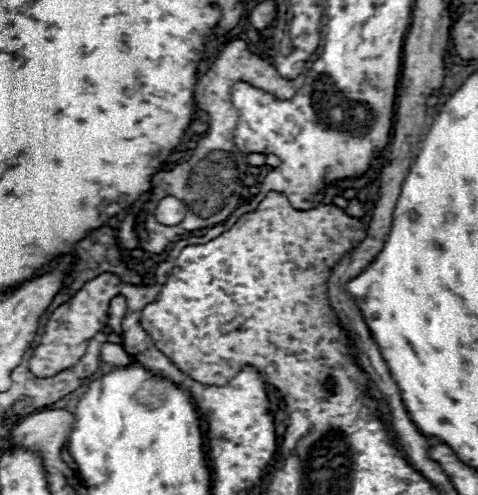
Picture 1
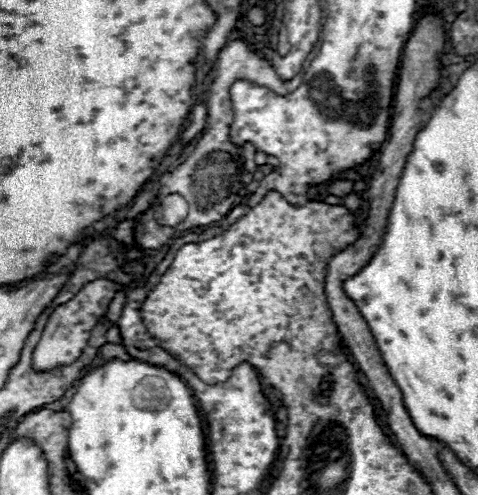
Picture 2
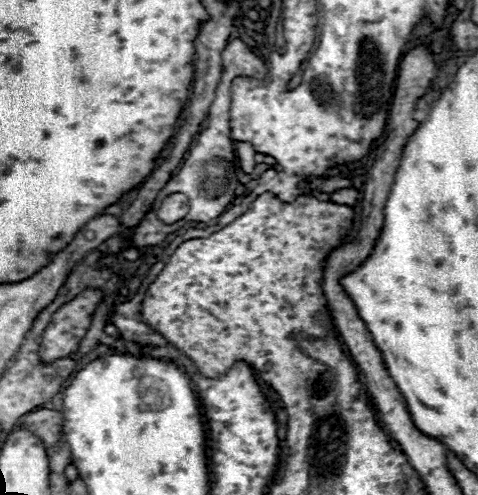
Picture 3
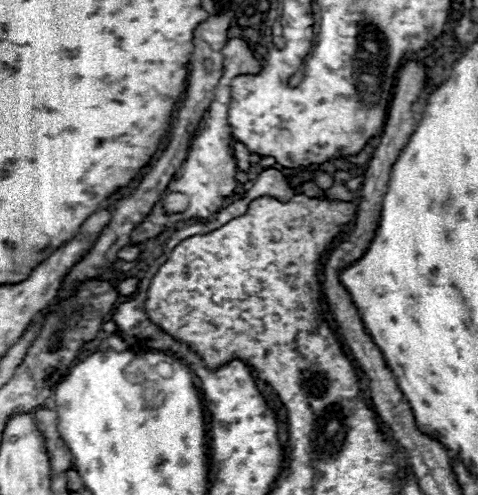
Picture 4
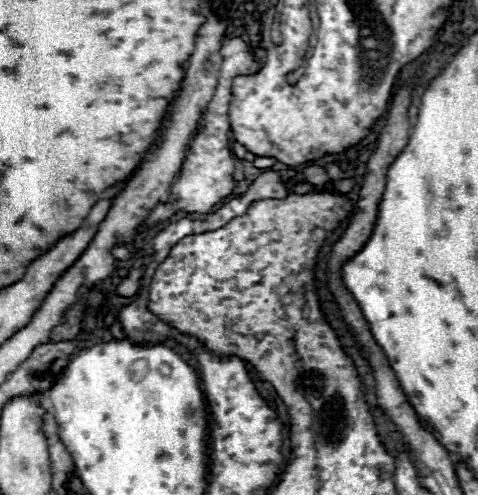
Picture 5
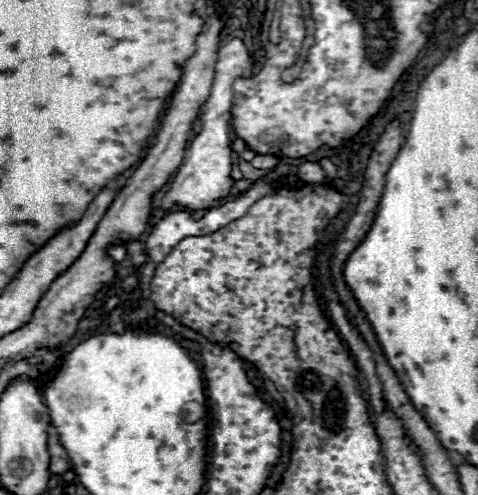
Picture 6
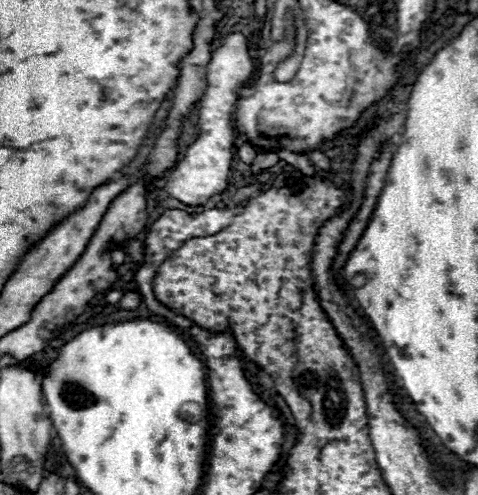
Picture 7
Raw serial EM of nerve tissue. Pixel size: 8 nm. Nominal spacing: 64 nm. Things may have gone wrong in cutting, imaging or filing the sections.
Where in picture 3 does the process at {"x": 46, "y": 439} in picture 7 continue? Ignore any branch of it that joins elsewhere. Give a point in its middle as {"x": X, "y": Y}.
{"x": 23, "y": 469}

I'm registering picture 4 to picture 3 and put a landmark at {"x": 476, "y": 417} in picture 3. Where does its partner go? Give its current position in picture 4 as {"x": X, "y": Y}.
{"x": 476, "y": 417}

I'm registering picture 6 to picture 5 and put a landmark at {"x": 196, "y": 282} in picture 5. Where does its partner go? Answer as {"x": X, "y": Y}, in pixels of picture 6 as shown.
{"x": 196, "y": 282}

